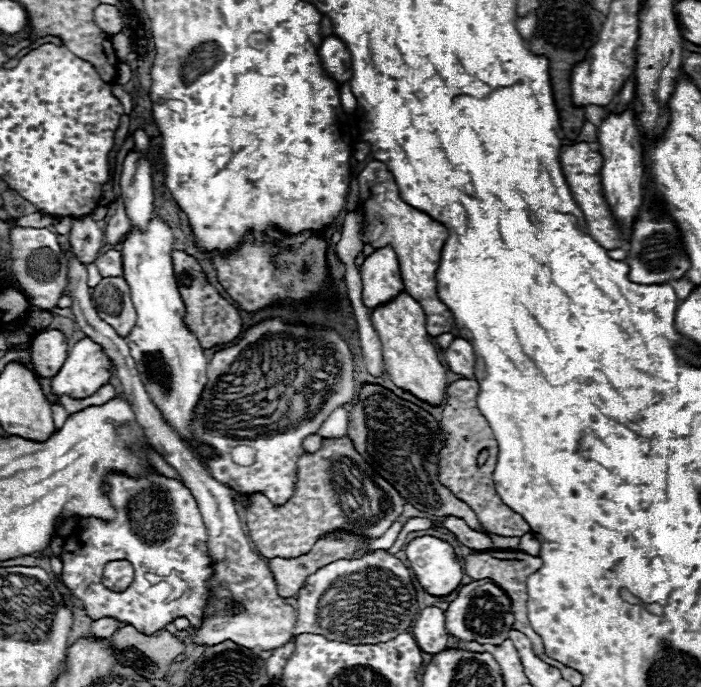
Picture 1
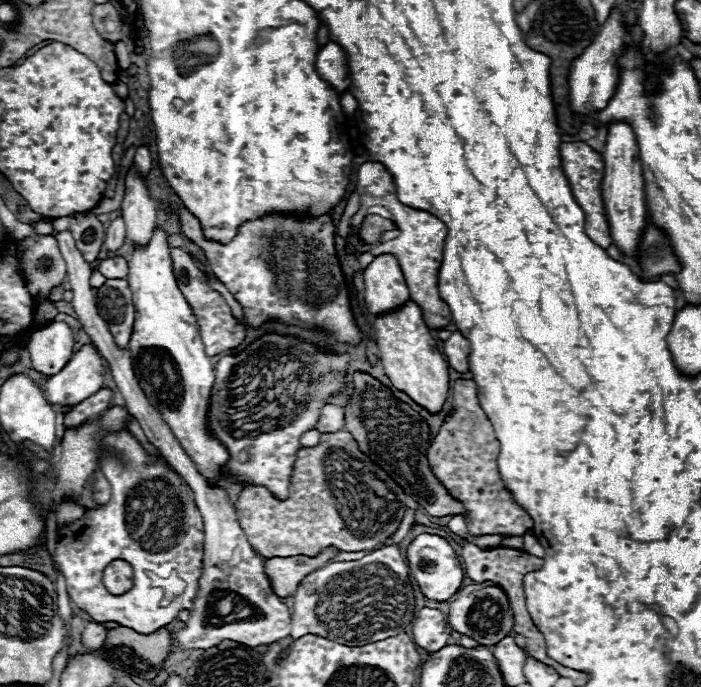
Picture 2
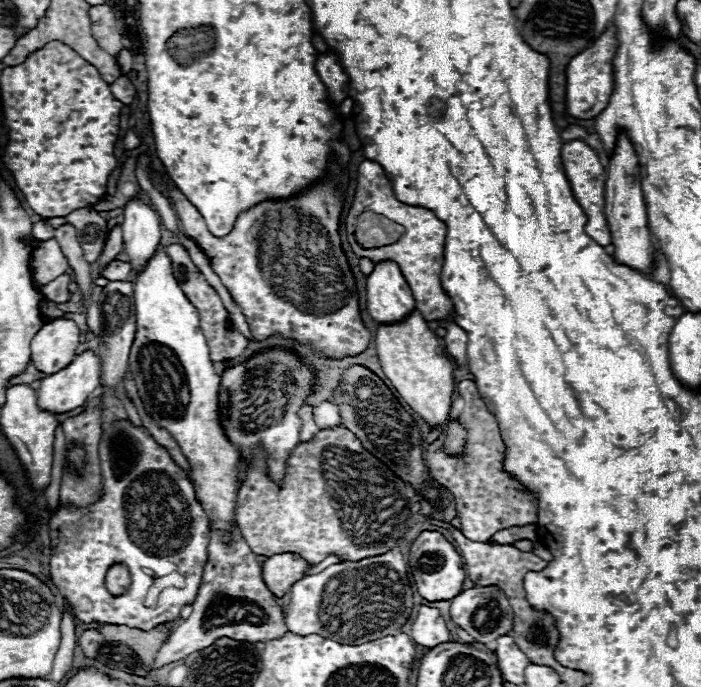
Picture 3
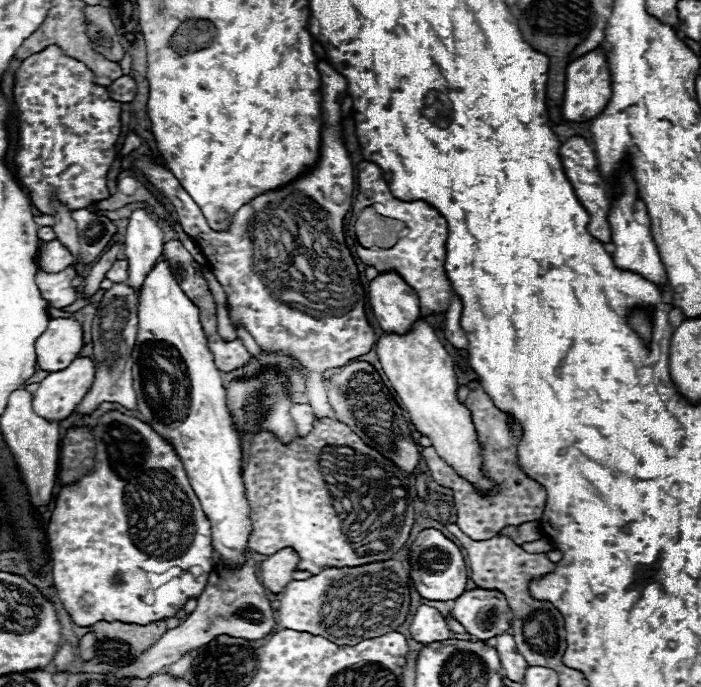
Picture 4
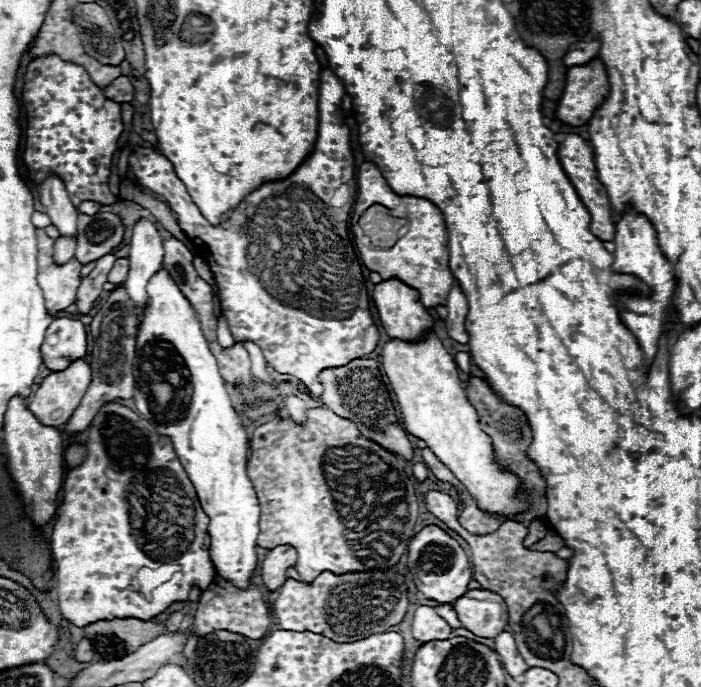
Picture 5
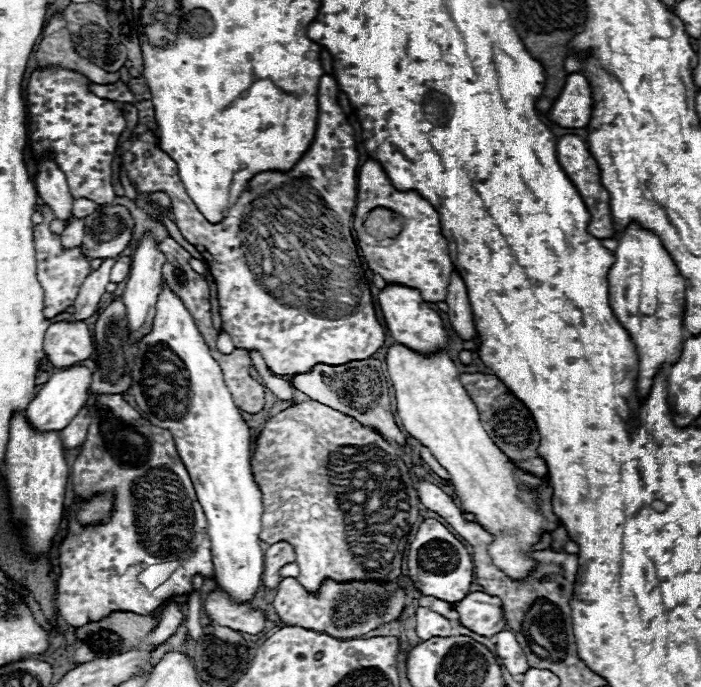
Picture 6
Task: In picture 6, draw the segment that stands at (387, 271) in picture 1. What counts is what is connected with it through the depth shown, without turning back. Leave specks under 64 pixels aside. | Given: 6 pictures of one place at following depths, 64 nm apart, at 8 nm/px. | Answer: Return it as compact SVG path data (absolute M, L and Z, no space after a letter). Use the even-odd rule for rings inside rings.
M388 284L384 290L380 290L378 294L378 304L382 308L384 320L386 320L386 328L390 330L390 336L420 354L434 354L438 350L446 350L448 344L448 332L444 328L442 318L438 316L438 312L434 312L428 302L422 300L420 292L414 288L406 288L406 286L398 286L398 284Z

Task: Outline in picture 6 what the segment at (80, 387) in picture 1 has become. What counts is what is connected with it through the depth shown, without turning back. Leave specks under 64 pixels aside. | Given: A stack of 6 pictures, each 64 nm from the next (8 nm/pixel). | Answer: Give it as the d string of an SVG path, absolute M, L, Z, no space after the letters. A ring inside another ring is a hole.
M72 366L68 370L60 370L60 372L52 374L50 380L40 388L40 392L30 402L30 406L26 410L28 422L40 432L48 432L48 430L56 430L58 432L64 426L68 426L72 422L72 418L84 406L86 390L90 386L90 380L92 380L92 372L86 366Z

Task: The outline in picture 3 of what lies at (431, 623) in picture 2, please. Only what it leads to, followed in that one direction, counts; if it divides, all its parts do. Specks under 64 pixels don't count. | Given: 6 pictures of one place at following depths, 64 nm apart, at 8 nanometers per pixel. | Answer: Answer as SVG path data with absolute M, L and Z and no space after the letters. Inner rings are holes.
M420 606L418 616L412 624L410 636L416 644L426 646L426 648L434 648L434 646L450 640L450 630L448 630L442 614L438 612L438 608Z

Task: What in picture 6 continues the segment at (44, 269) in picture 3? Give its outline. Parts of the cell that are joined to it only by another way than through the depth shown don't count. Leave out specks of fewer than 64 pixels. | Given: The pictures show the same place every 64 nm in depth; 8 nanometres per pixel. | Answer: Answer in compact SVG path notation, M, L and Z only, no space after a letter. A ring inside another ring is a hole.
M76 218L60 236L62 236L62 246L64 248L78 246L84 238L84 218Z

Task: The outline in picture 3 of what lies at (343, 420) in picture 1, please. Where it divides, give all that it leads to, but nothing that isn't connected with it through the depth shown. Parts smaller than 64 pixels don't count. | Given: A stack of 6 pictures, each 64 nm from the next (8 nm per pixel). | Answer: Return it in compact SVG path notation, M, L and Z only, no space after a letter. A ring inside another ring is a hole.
M322 400L320 404L314 406L314 422L316 422L320 428L332 428L332 426L338 426L338 424L340 424L338 408L336 408L332 402Z

